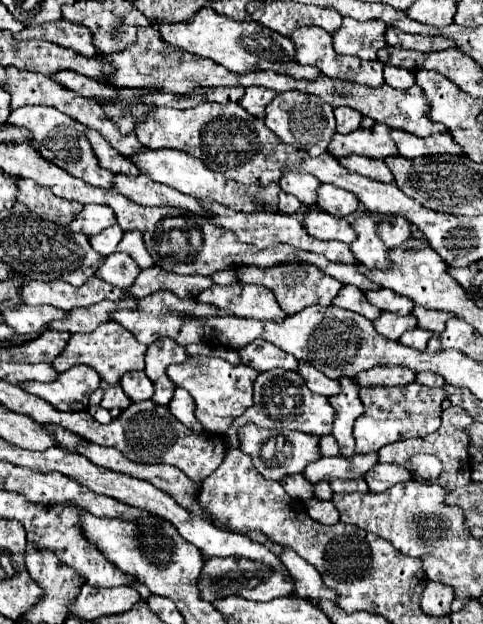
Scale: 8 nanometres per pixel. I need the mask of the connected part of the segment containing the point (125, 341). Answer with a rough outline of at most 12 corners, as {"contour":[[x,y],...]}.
{"contour":[[106,322],[72,334],[58,372],[86,364],[114,386],[144,370],[146,346]]}

